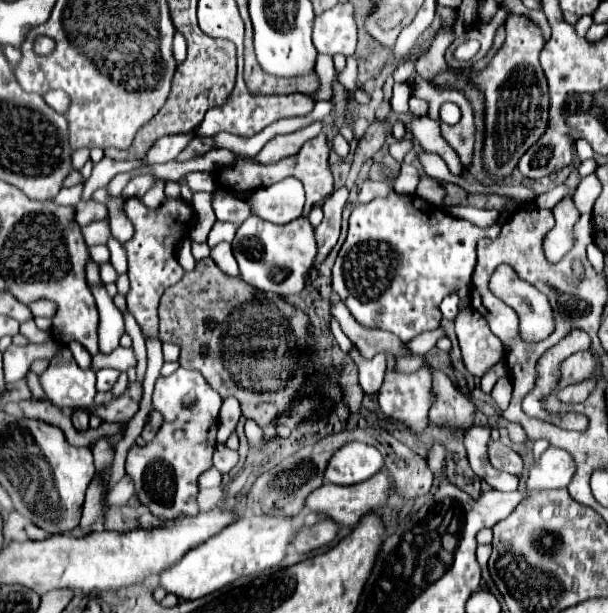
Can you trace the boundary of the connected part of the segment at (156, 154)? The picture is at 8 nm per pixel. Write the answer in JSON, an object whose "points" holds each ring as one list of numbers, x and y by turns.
{"points":[[189,133,189,135,167,135,167,137,161,137,149,149,149,153,147,153,145,159,149,163,167,163,167,161,173,161,189,145,191,139,193,139,193,133]]}

